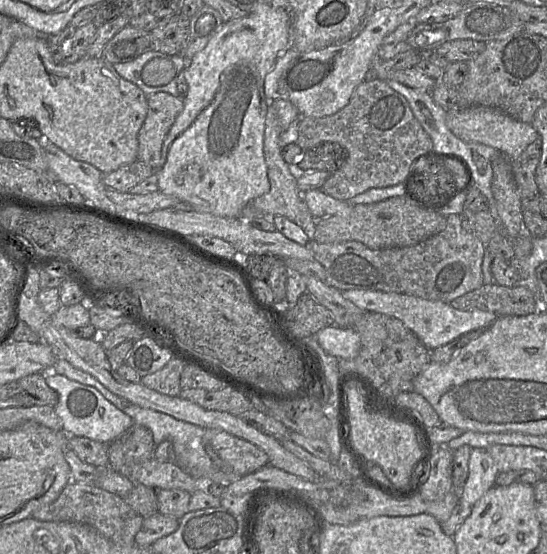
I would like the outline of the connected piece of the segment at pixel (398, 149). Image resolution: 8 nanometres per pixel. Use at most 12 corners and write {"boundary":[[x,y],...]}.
{"boundary":[[378,78],[347,105],[301,117],[303,151],[336,142],[346,162],[320,188],[343,201],[402,183],[431,137]]}

